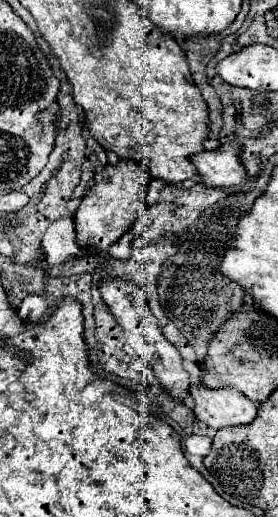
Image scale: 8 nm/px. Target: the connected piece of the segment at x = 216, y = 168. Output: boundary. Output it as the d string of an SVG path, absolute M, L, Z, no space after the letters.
M220 145L214 151L202 151L190 157L202 185L208 189L228 189L246 183L244 167L236 157L236 145Z

